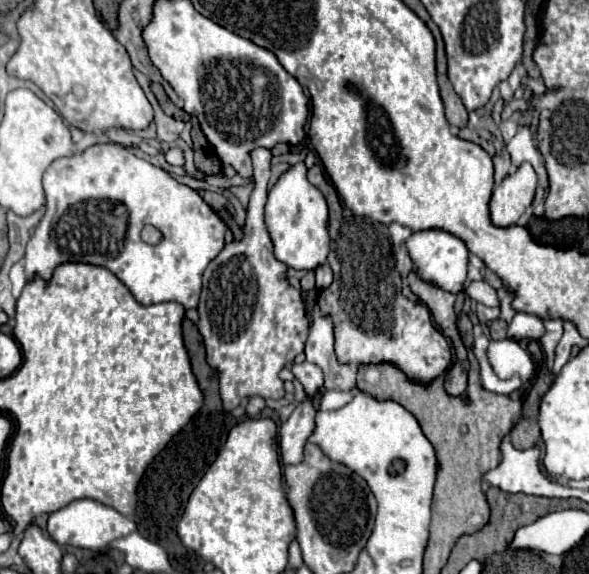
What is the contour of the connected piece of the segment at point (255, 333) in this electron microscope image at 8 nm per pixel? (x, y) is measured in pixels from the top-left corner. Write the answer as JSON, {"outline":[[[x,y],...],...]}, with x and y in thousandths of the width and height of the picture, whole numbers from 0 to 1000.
{"outline":[[[430,260],[430,336],[413,392],[413,416],[382,427],[375,455],[365,448],[345,476],[338,524],[338,580],[351,608],[351,632],[368,646],[372,688],[382,716],[396,716],[413,695],[440,688],[477,695],[484,688],[474,646],[514,615],[528,577],[528,542],[511,507],[491,497],[487,462],[463,444],[463,423],[450,395],[447,364],[457,319],[457,260]]]}

